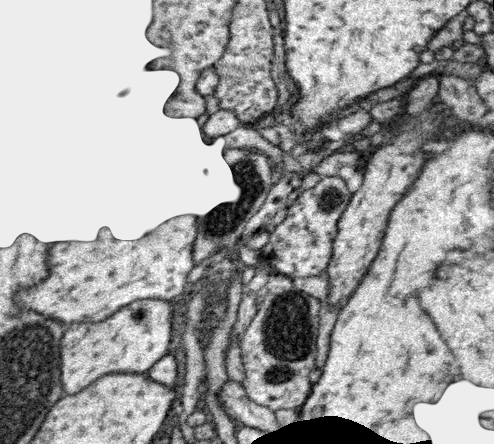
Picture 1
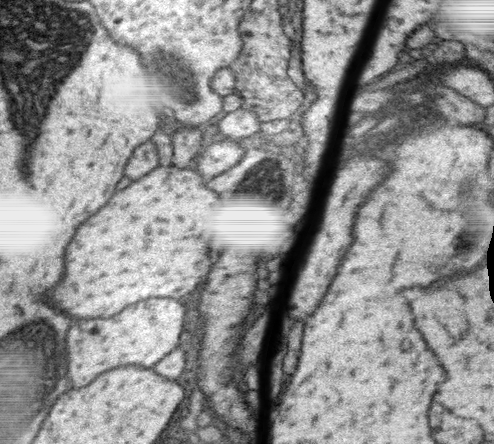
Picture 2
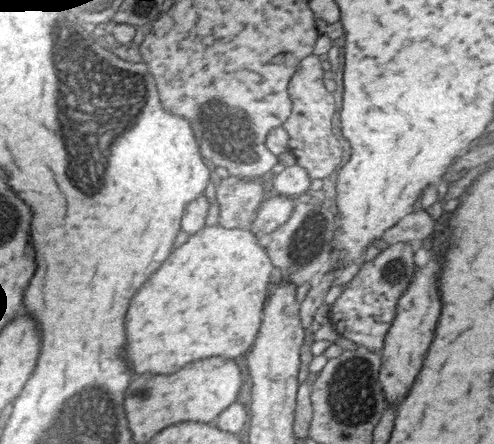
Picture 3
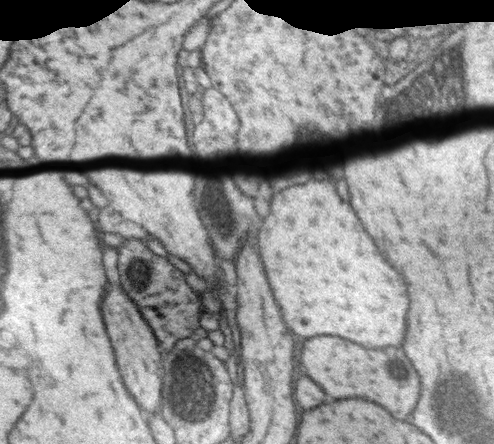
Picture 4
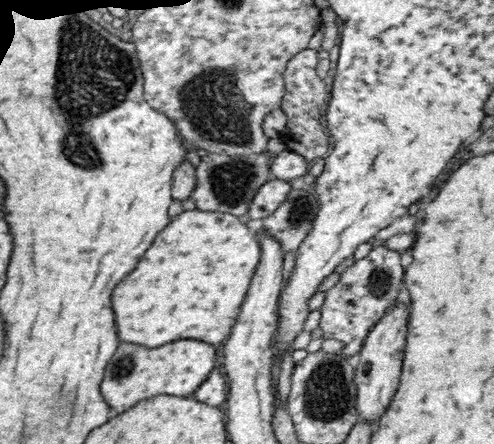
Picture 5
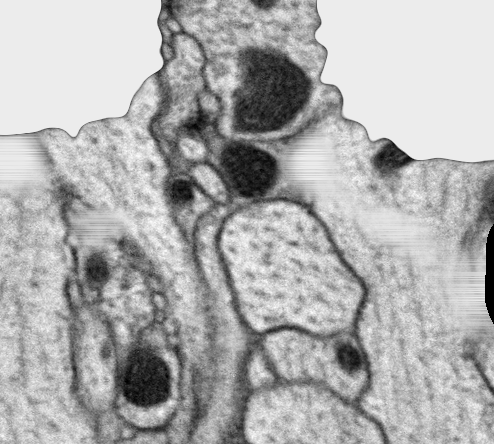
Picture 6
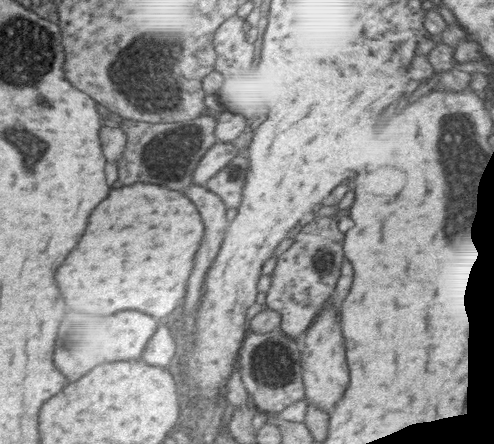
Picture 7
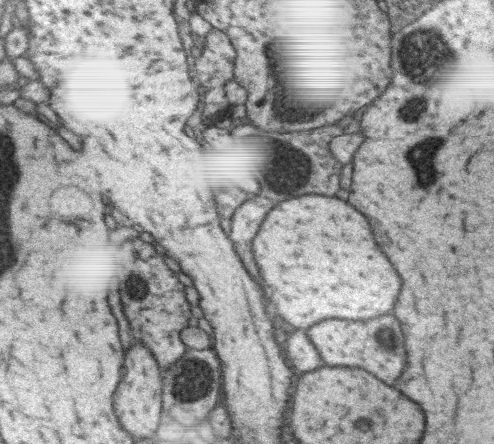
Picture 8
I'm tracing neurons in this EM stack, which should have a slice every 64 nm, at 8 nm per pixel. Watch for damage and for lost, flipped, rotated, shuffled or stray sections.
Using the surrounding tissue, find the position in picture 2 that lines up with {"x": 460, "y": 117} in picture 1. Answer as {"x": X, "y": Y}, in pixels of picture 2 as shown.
{"x": 445, "y": 117}

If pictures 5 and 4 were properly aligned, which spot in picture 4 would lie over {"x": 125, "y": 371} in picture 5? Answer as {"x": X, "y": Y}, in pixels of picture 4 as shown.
{"x": 394, "y": 371}

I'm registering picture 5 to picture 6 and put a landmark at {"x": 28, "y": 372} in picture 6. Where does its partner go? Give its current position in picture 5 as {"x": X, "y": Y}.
{"x": 443, "y": 396}

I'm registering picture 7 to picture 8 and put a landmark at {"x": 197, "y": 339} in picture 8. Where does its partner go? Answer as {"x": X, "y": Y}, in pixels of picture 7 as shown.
{"x": 263, "y": 324}

